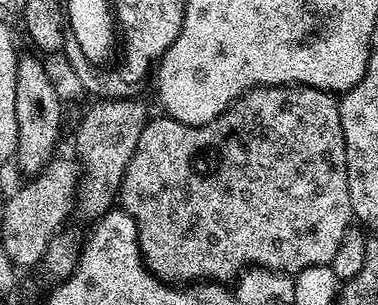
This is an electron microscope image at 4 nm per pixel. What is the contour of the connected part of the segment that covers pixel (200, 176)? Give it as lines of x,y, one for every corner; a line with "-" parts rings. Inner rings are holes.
257,85
255,89
248,90
243,97
236,98
219,117
203,125
185,125
165,115
158,115
155,121
154,118
147,120
144,131
140,131
140,143
136,143
136,151
132,151
132,159
122,176
117,200
121,209
132,215
136,223
138,246
150,272
167,283
230,283
243,269
251,267
293,275
304,267
330,265
332,259
336,259
340,239
344,239
355,220
352,195
348,195
348,163
344,151
344,127
340,127
338,102
339,98
335,94
311,85

